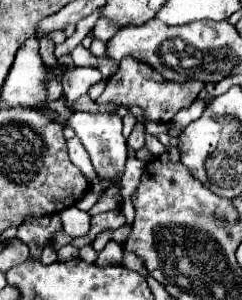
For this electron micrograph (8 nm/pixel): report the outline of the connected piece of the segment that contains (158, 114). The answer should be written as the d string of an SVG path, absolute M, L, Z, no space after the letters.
M125 58L121 60L121 66L117 70L115 76L111 76L107 80L107 86L103 90L103 94L97 98L97 104L117 104L117 106L139 106L143 110L143 118L145 120L153 120L153 122L171 122L173 116L181 110L187 108L197 94L201 92L205 84L201 82L171 82L165 80L157 70L153 70L149 64L143 64L139 60L133 58Z

